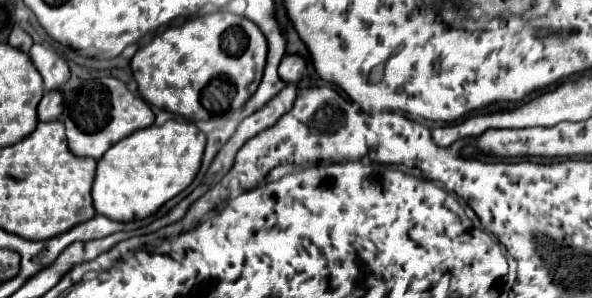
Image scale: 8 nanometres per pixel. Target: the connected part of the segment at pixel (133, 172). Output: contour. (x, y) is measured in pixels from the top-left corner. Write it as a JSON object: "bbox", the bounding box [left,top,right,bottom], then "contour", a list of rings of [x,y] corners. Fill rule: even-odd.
{"bbox":[93,120,205,222],"contour":[[[169,120],[163,126],[149,126],[143,130],[137,130],[135,134],[123,138],[115,146],[111,146],[103,158],[97,162],[97,176],[93,182],[93,206],[97,214],[107,216],[115,222],[131,222],[131,220],[143,220],[151,214],[155,214],[167,200],[183,192],[193,178],[197,176],[203,160],[205,150],[205,134],[191,122],[177,122]]]}

